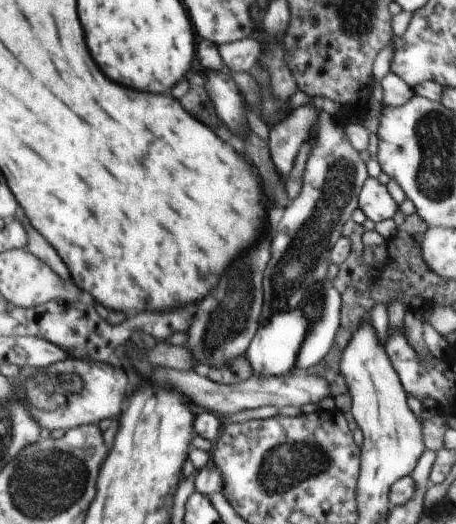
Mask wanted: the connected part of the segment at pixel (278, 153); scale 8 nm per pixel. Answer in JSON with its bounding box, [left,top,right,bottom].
[268,105,320,175]

